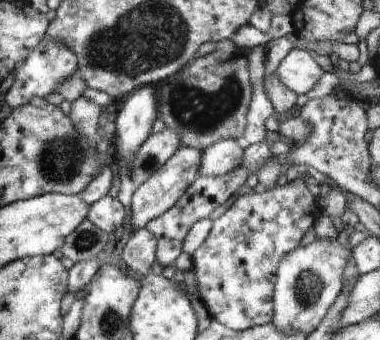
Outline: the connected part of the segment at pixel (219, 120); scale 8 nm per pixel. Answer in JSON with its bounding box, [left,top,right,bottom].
[156,39,253,151]

